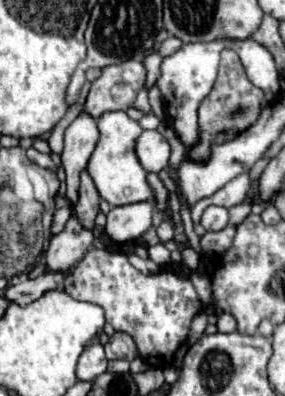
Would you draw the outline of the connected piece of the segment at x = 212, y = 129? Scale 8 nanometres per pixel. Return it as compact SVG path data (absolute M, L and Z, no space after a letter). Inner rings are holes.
M223 50L219 78L213 84L207 98L199 106L199 128L201 130L199 130L199 142L191 146L191 156L195 156L195 160L203 160L203 156L211 152L211 144L233 140L239 132L245 132L259 118L261 102L263 102L263 90L255 88L247 80L239 56L233 50ZM239 108L243 108L243 114L237 114Z

